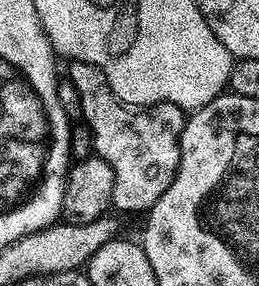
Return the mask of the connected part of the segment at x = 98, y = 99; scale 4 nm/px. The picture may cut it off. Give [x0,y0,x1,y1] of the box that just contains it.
[68,62,186,212]

